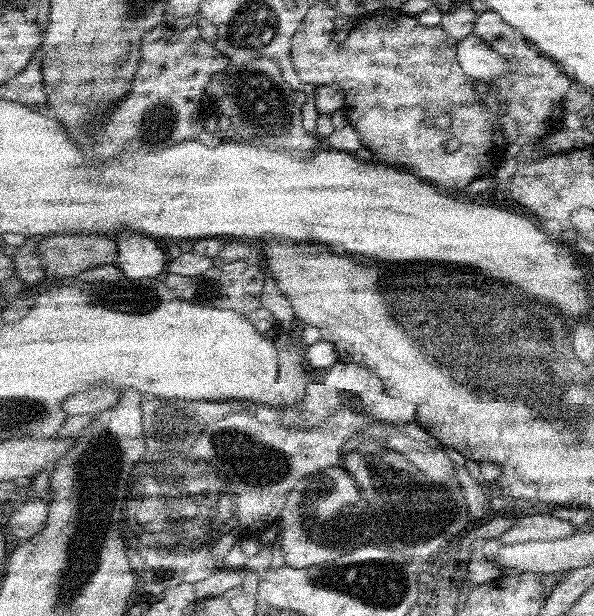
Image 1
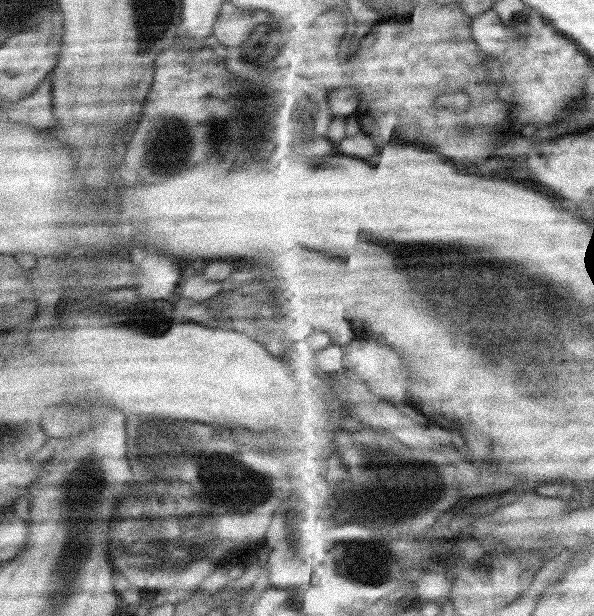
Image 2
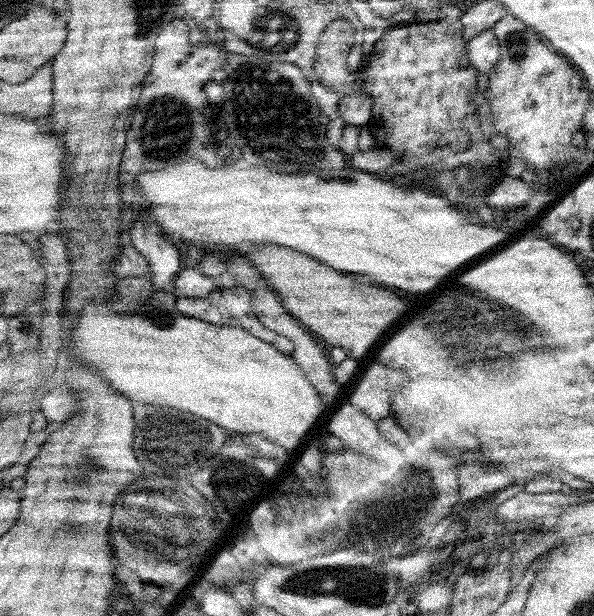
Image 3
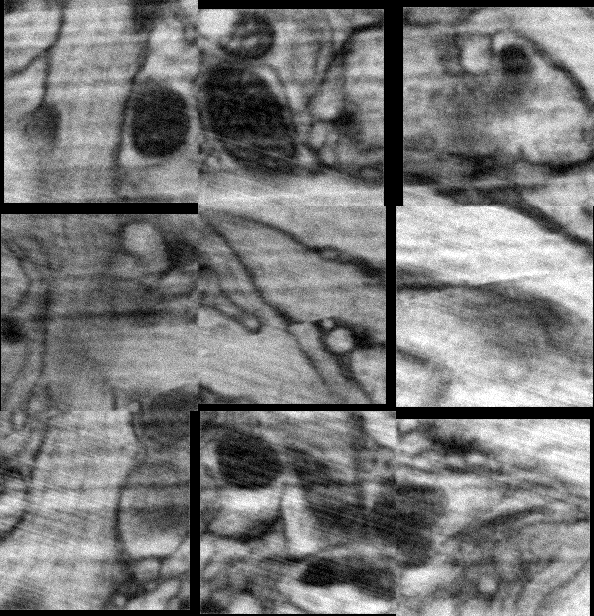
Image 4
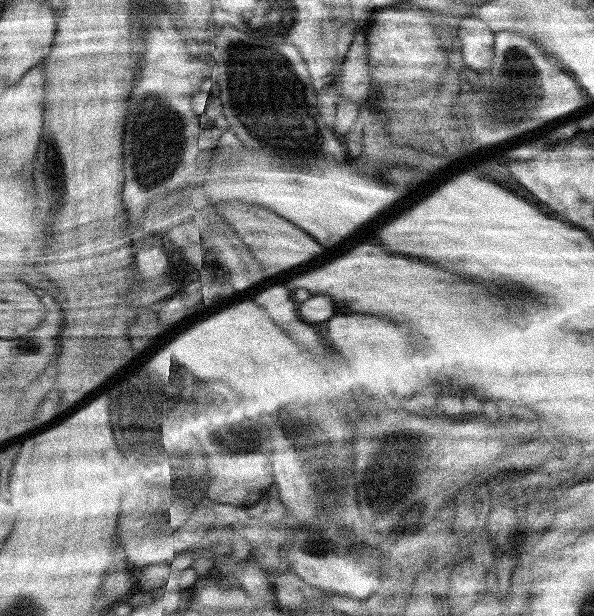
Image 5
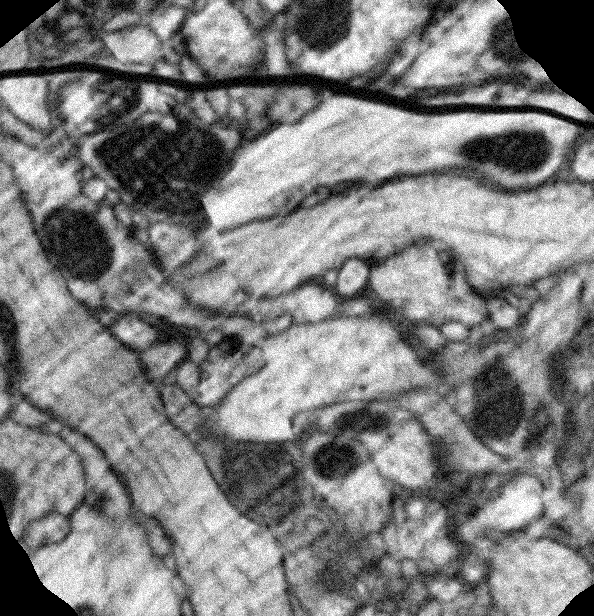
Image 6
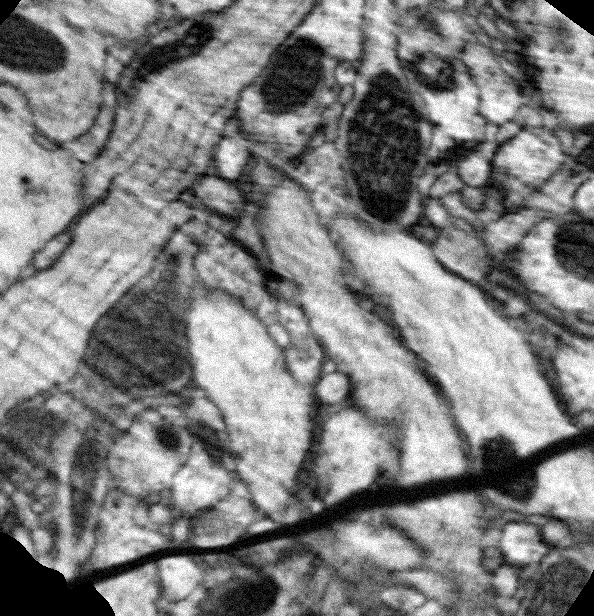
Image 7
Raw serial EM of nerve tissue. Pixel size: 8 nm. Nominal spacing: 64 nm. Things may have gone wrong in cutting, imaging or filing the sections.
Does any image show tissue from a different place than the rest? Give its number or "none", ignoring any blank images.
none

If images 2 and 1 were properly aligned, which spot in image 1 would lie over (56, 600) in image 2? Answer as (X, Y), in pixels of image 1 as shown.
(73, 578)

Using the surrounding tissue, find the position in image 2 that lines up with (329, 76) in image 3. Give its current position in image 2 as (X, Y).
(319, 69)

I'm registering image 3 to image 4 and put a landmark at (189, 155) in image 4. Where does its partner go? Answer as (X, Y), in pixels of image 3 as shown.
(193, 162)

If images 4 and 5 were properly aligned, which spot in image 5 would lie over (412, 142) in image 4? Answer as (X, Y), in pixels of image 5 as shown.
(421, 142)

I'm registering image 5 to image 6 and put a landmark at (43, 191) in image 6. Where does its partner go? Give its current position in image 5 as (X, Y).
(157, 69)

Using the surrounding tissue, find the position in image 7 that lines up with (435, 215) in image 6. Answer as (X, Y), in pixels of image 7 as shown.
(417, 449)

